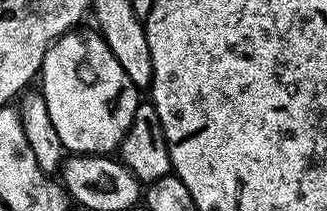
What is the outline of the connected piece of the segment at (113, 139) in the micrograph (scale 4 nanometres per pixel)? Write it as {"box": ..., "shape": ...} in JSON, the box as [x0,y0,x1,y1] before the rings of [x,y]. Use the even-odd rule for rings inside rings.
{"box":[41,27,141,155],"shape":[[[76,27],[71,32],[61,35],[45,51],[45,59],[41,70],[41,92],[45,99],[45,107],[49,107],[49,115],[53,119],[53,127],[61,138],[64,150],[71,155],[111,155],[123,144],[123,137],[135,118],[137,107],[141,104],[141,91],[125,75],[121,63],[113,59],[113,51],[103,42],[98,32]]]}

